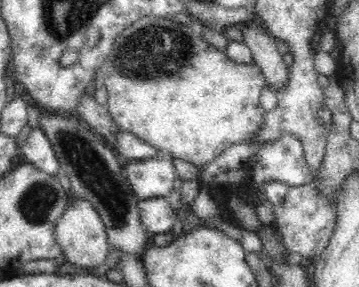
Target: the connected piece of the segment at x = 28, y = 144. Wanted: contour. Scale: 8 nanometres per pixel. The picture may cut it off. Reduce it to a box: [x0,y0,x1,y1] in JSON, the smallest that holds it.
[22,127,60,175]

